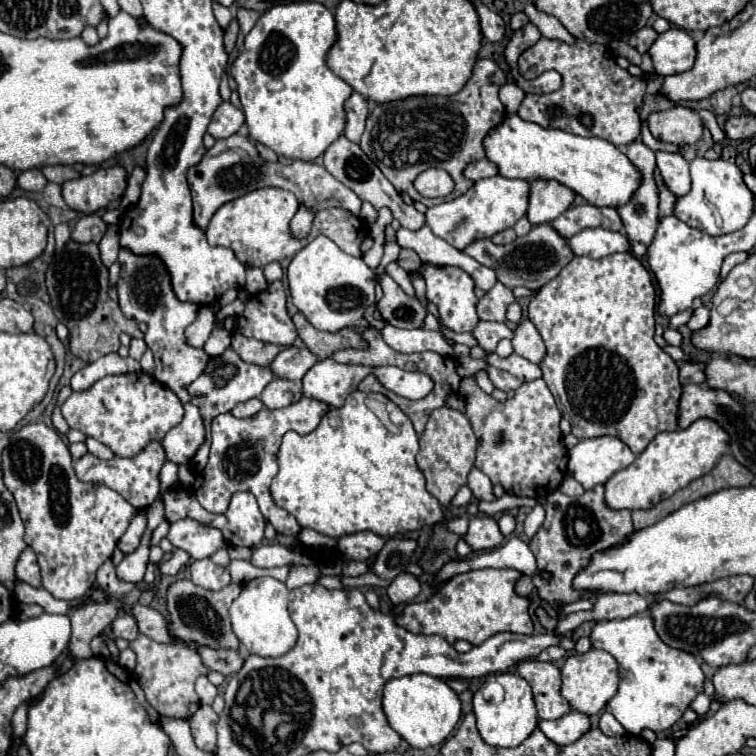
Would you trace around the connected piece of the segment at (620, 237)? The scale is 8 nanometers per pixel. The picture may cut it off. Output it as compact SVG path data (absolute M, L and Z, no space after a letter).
M603 227L579 231L567 243L569 243L569 247L575 255L585 255L585 257L591 257L591 259L601 259L605 255L631 249L627 237L623 233L609 231L609 229L603 229Z

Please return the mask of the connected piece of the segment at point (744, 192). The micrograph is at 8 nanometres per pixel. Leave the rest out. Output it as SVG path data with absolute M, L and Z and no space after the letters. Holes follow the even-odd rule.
M693 159L691 163L691 191L683 197L677 197L673 215L679 217L683 223L687 223L693 229L699 229L707 235L725 235L741 229L749 217L753 215L753 193L743 183L741 169L725 159ZM709 203L713 203L719 211L719 219L709 209Z

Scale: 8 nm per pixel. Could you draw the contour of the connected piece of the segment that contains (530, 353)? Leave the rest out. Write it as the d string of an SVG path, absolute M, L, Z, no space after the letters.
M523 319L515 329L513 349L517 355L529 359L531 363L541 363L545 357L545 343L529 319Z

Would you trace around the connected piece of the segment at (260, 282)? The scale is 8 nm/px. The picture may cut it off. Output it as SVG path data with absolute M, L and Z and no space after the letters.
M249 267L249 269L247 269L245 289L247 289L247 293L251 293L251 295L257 295L257 293L261 293L261 291L267 289L267 281L265 281L265 275L263 275L261 269L257 269L257 267Z

